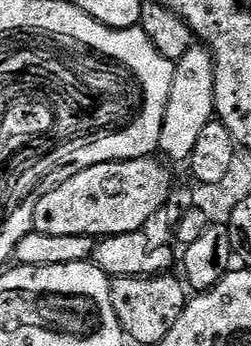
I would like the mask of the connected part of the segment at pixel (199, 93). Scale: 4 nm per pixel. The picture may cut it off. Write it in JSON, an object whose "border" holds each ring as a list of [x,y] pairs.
{"border":[[[194,44],[187,56],[179,59],[173,67],[171,96],[167,96],[167,112],[163,112],[163,128],[159,136],[159,150],[166,159],[187,160],[191,152],[195,152],[195,143],[203,128],[207,128],[207,124],[214,121],[214,104],[213,59],[209,57],[209,51],[204,46]]]}

